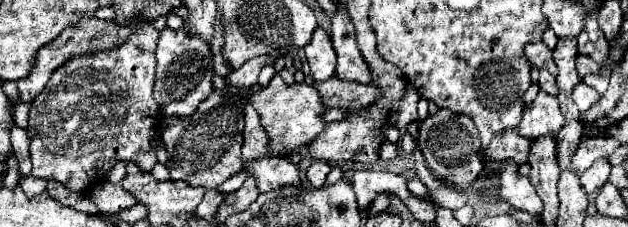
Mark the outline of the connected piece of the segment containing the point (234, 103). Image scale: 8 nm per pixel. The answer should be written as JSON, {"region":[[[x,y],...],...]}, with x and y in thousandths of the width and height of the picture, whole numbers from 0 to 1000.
{"region":[[[336,410],[330,445],[323,445],[314,480],[311,507],[304,515],[263,515],[256,533],[256,604],[263,621],[263,665],[266,665],[266,744],[272,762],[272,797],[295,797],[307,824],[326,824],[326,833],[342,833],[349,824],[358,789],[368,771],[381,762],[390,744],[387,700],[384,700],[384,639],[387,639],[387,559],[390,551],[390,489],[384,480],[384,427],[381,419],[349,419]]]}

